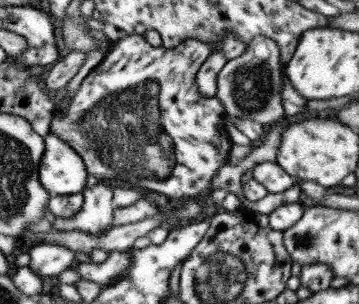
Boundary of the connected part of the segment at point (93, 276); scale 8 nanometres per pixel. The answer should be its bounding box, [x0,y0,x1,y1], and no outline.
[69,250,128,287]

